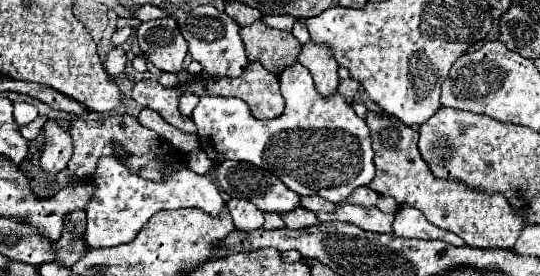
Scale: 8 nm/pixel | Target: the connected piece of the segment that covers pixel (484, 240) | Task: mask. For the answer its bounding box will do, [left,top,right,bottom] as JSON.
[366,113,522,249]

